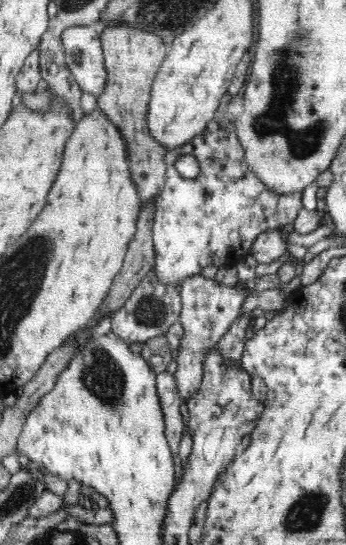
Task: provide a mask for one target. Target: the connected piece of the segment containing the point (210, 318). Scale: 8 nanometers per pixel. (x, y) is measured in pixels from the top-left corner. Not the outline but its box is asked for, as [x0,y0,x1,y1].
[173,274,254,403]

